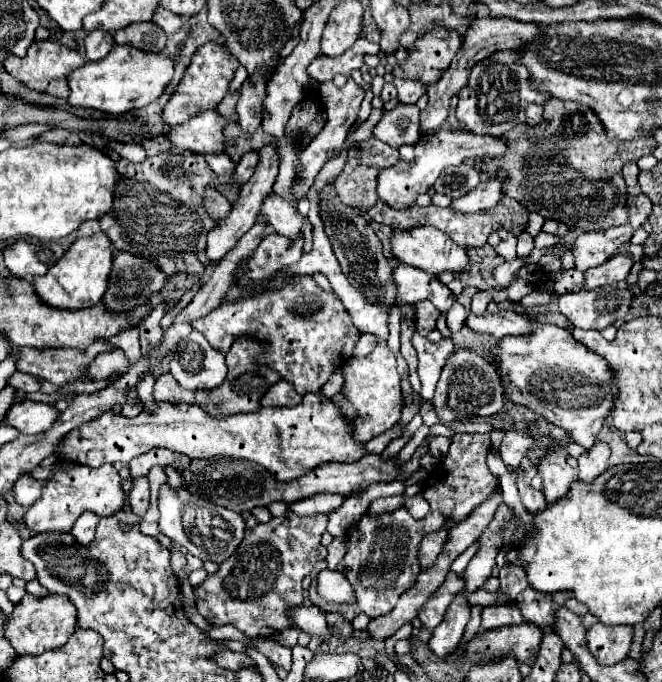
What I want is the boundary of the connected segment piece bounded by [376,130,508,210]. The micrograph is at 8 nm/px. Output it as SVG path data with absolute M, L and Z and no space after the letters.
M438 130L430 132L420 138L420 142L414 146L414 162L408 164L404 160L398 160L394 166L382 170L378 174L378 196L388 206L400 210L414 206L418 194L424 194L440 176L440 172L448 166L458 166L464 162L464 158L502 158L508 150L508 142L504 138L496 136L476 136L470 132L458 132L458 130Z

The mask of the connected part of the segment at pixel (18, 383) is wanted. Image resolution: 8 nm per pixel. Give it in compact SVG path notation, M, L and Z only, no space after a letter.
M18 370L8 378L8 386L16 388L16 390L24 390L28 394L40 390L40 386L38 386L38 382L32 374L24 374L24 372L18 372Z

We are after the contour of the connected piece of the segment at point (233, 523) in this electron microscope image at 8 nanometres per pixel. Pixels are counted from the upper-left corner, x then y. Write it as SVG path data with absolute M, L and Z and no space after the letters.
M168 484L160 488L158 494L158 510L160 510L160 532L172 538L180 548L190 552L192 556L200 558L202 562L224 562L228 556L234 554L234 548L238 548L246 524L244 518L238 512L232 512L228 508L222 508L202 496L194 496L184 484L174 490Z

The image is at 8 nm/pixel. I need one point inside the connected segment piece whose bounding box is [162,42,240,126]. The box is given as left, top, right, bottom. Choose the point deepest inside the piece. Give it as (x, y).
(205, 83)

